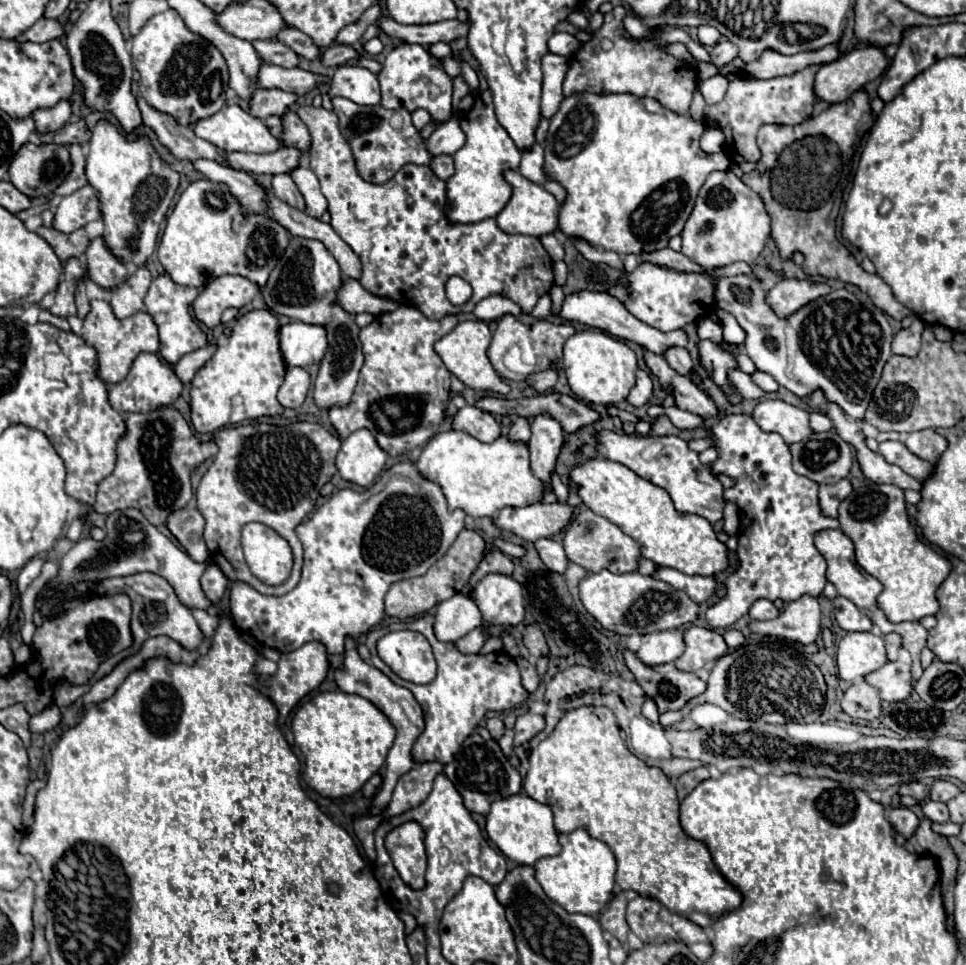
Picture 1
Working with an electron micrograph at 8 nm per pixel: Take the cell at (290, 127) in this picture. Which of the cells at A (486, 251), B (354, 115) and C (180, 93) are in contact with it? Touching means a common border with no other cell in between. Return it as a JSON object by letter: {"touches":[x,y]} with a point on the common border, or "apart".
{"A":{"touches":[307,129]},"B":"apart","C":"apart"}

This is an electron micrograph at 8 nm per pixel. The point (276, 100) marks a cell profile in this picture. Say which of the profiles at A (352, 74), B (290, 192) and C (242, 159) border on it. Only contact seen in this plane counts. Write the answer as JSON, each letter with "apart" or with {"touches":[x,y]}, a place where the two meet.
{"A":"apart","B":"apart","C":"apart"}

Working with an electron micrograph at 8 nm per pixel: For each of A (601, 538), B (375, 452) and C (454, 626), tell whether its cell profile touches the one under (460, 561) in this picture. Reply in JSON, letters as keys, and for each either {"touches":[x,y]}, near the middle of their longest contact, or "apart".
{"A":"apart","B":"apart","C":{"touches":[445,600]}}

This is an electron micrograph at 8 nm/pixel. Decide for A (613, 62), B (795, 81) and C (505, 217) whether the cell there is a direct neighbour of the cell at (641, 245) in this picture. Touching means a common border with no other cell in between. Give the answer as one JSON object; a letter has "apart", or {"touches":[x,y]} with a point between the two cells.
{"A":{"touches":[633,95]},"B":{"touches":[728,157]},"C":{"touches":[557,216]}}

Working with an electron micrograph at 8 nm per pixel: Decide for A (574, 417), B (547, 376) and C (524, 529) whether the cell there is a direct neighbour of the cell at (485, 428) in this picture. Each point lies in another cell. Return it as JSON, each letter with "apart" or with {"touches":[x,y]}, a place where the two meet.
{"A":{"touches":[486,411]},"B":"apart","C":"apart"}

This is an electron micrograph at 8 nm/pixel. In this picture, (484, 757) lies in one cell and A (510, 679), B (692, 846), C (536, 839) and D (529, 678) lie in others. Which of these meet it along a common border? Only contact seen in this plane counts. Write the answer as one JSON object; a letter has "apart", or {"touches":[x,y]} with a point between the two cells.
{"A":{"touches":[458,749]},"B":{"touches":[522,782]},"C":{"touches":[501,799]},"D":"apart"}

